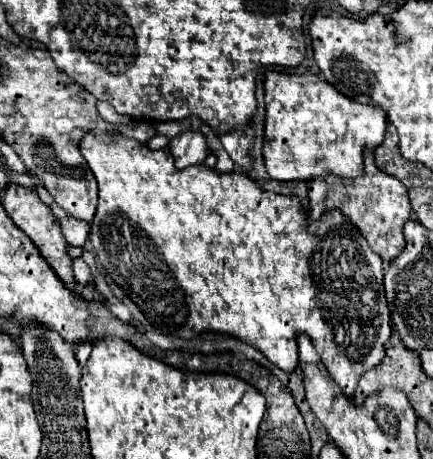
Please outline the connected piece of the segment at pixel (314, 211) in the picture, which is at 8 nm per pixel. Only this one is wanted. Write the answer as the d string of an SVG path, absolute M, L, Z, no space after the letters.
M370 150L364 152L364 176L346 180L336 176L316 178L308 182L308 198L310 198L310 222L316 222L322 218L322 214L328 214L330 210L340 210L366 238L370 248L386 262L398 258L402 254L406 242L402 236L404 224L412 218L412 208L408 202L408 190L398 182L398 178L392 178L388 174L382 174L376 164Z

